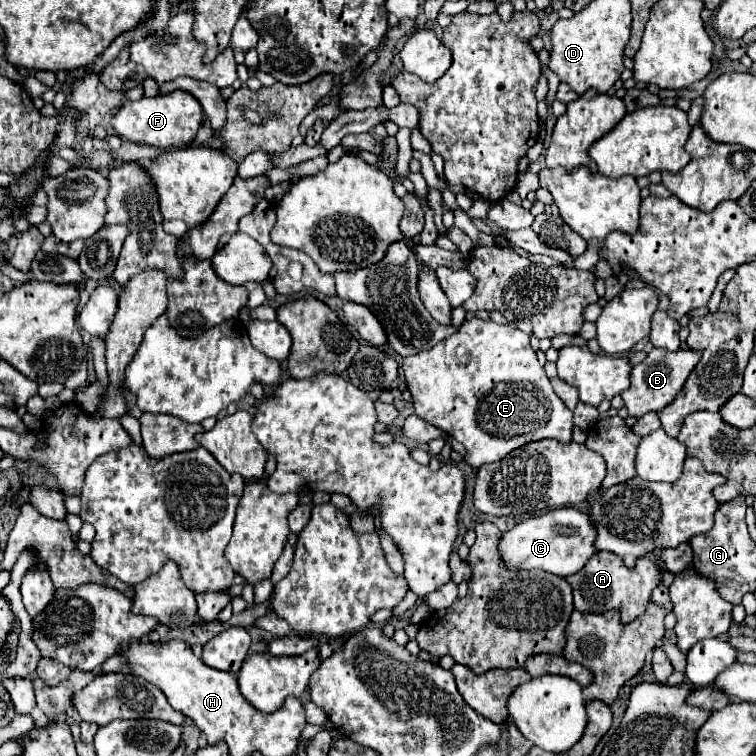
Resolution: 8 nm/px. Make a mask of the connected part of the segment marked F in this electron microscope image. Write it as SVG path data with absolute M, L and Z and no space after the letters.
M174 91L158 97L142 97L140 101L124 101L118 113L112 117L112 127L120 135L120 139L160 149L188 147L194 141L202 123L204 115L202 109L198 107L198 101L184 91Z

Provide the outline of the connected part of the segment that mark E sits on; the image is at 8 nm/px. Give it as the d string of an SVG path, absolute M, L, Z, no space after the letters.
M492 319L464 321L460 331L438 343L422 355L412 355L402 363L406 387L414 397L416 415L430 425L442 429L446 435L462 443L468 451L466 461L470 467L482 467L486 463L500 461L510 451L538 439L556 439L560 443L572 441L572 411L554 393L544 367L536 359L536 351L530 347L530 335L516 329L512 323L500 325Z

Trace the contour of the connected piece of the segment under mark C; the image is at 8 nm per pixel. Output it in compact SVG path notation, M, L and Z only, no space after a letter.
M562 507L548 511L540 517L530 517L514 525L510 531L502 535L502 561L506 567L520 567L520 569L542 569L560 577L568 577L578 573L588 559L598 551L594 547L598 537L596 525L592 523L590 515L574 509Z

